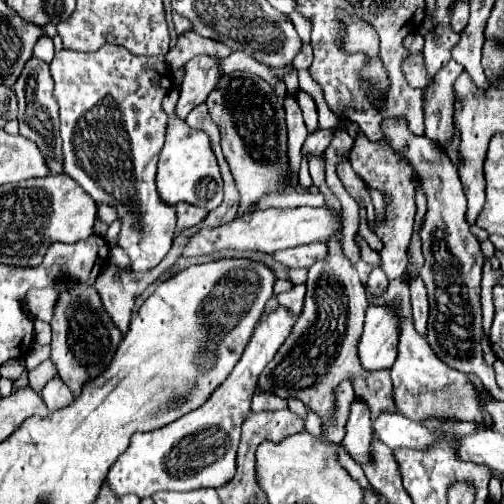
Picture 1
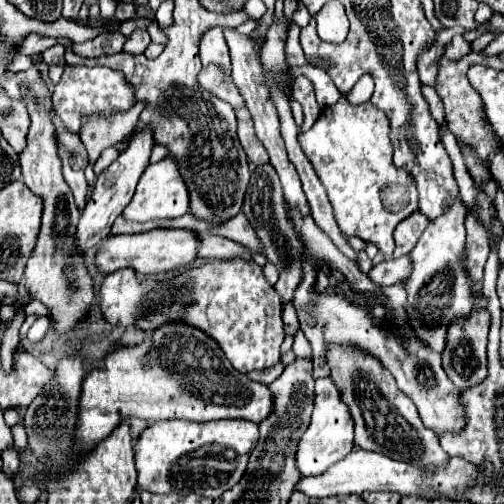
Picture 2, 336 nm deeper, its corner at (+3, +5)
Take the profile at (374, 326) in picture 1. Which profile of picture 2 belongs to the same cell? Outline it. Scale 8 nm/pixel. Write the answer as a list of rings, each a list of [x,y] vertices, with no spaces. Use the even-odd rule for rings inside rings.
[[[330,377],[316,381],[316,397],[314,397],[314,411],[308,429],[298,441],[296,449],[296,467],[300,475],[320,475],[324,473],[332,463],[338,463],[348,455],[348,451],[354,449],[354,427],[352,417],[348,415],[348,407],[340,401],[340,393]]]

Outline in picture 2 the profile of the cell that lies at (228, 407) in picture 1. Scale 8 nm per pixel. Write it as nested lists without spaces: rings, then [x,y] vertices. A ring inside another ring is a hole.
[[[226,419],[208,423],[154,423],[144,429],[140,439],[134,441],[138,487],[162,495],[188,491],[216,499],[244,477],[248,457],[256,443],[258,425],[248,423],[246,419]]]

